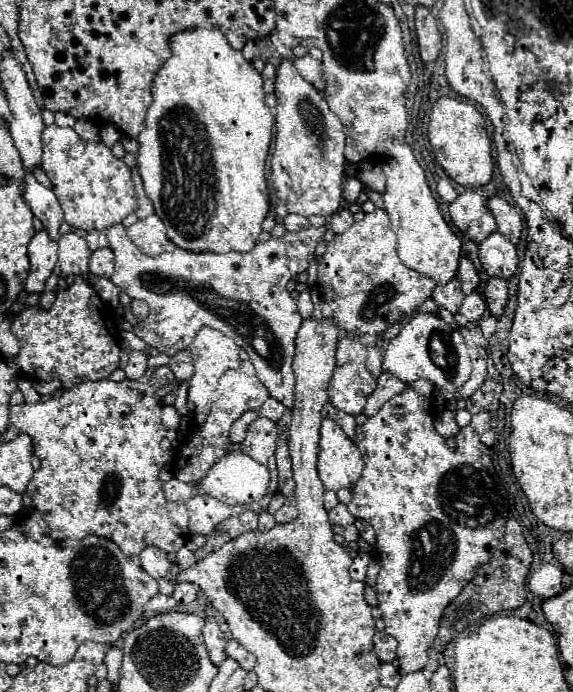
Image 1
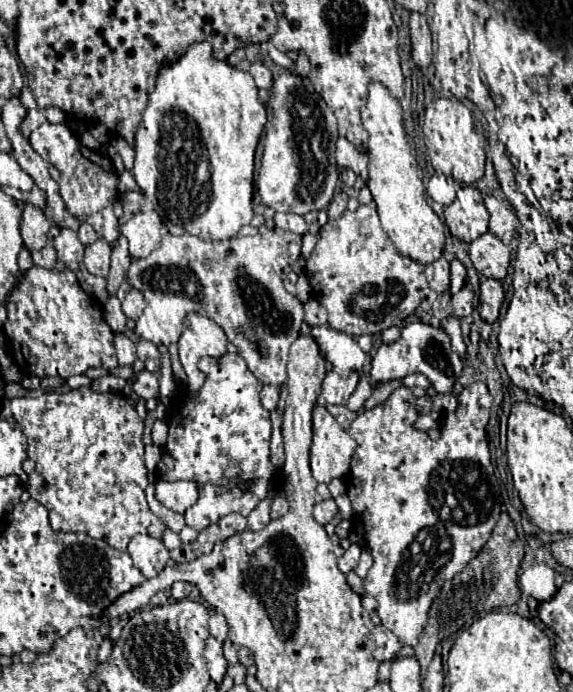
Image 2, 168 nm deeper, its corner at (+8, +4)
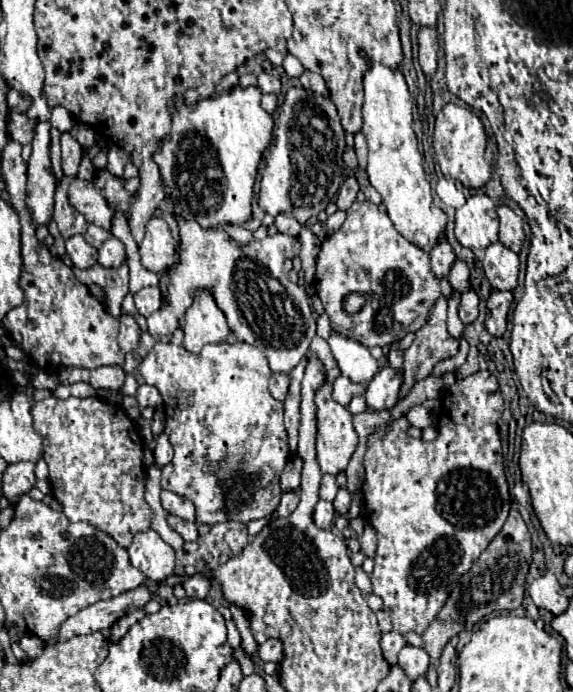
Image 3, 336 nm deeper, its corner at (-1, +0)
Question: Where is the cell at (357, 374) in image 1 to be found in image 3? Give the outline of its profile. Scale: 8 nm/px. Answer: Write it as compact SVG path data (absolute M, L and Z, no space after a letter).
M338 376L338 378L334 380L332 388L334 388L334 390L332 390L334 400L336 400L338 404L342 404L342 406L348 406L354 396L362 396L362 394L366 392L366 384L354 384L354 382L350 382L348 378L344 378L344 376Z

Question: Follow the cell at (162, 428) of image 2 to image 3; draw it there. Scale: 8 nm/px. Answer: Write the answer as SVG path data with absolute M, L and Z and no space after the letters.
M162 432L156 436L156 448L154 448L154 460L156 460L156 466L162 468L166 466L170 460L172 460L172 444L168 440L168 436Z

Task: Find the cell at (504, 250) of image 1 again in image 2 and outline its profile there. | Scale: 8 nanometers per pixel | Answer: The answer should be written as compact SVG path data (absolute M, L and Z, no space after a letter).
M491 232L479 236L477 240L471 242L469 246L469 256L479 274L485 278L495 278L503 280L507 276L509 268L509 246L505 246L497 236Z

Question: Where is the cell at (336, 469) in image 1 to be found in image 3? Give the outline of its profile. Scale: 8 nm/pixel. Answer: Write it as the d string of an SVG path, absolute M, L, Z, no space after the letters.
M338 368L326 372L326 384L322 388L318 388L316 392L316 420L318 420L318 436L316 436L316 452L318 452L318 464L320 464L320 470L324 474L332 474L332 476L338 476L340 472L346 470L356 446L358 446L358 434L352 426L352 414L340 406L338 402L332 400L332 380L340 374Z

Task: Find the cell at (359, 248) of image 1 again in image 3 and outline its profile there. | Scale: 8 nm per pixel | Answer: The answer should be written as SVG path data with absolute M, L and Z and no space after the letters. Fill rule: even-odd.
M354 202L352 208L346 212L346 222L338 232L334 232L330 238L322 242L320 254L316 258L316 292L324 304L326 314L330 316L332 328L338 334L344 334L346 338L358 340L364 346L390 346L402 340L408 332L420 330L432 306L440 298L440 282L432 274L432 268L428 266L428 254L420 248L416 248L412 242L408 242L402 234L396 232L392 220L384 210L380 210L372 202ZM358 292L366 296L366 302L360 312L348 314L344 310L344 300L348 294Z

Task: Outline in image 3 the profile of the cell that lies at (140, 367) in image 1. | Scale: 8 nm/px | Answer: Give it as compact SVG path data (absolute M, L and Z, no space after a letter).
M120 316L120 334L118 344L124 354L132 352L140 342L140 328L132 316Z

